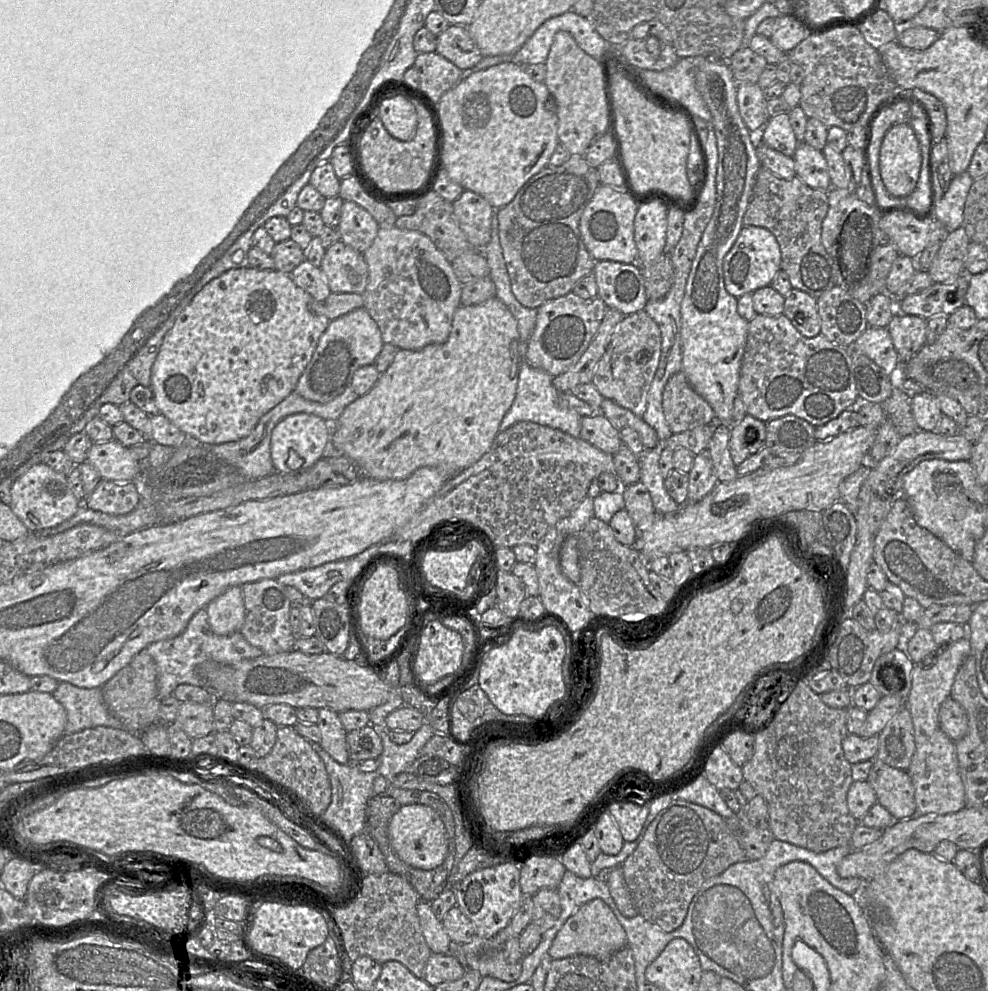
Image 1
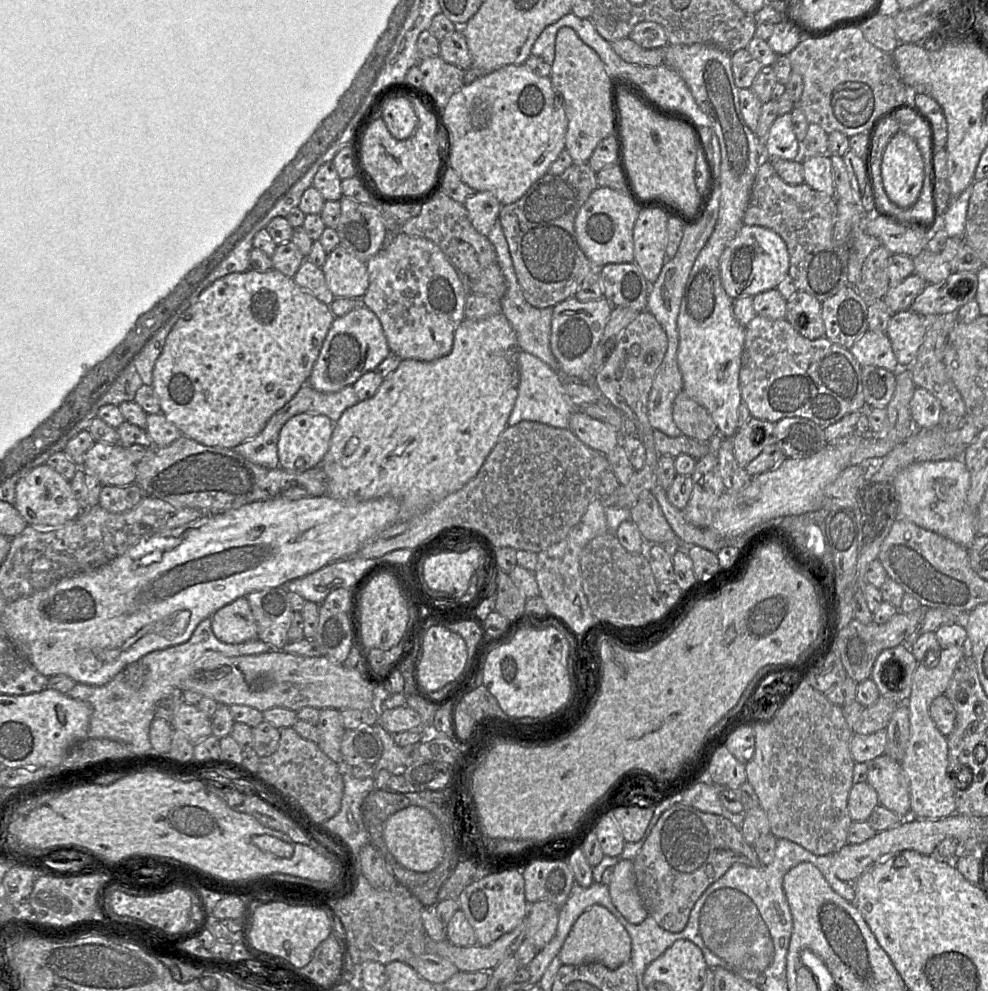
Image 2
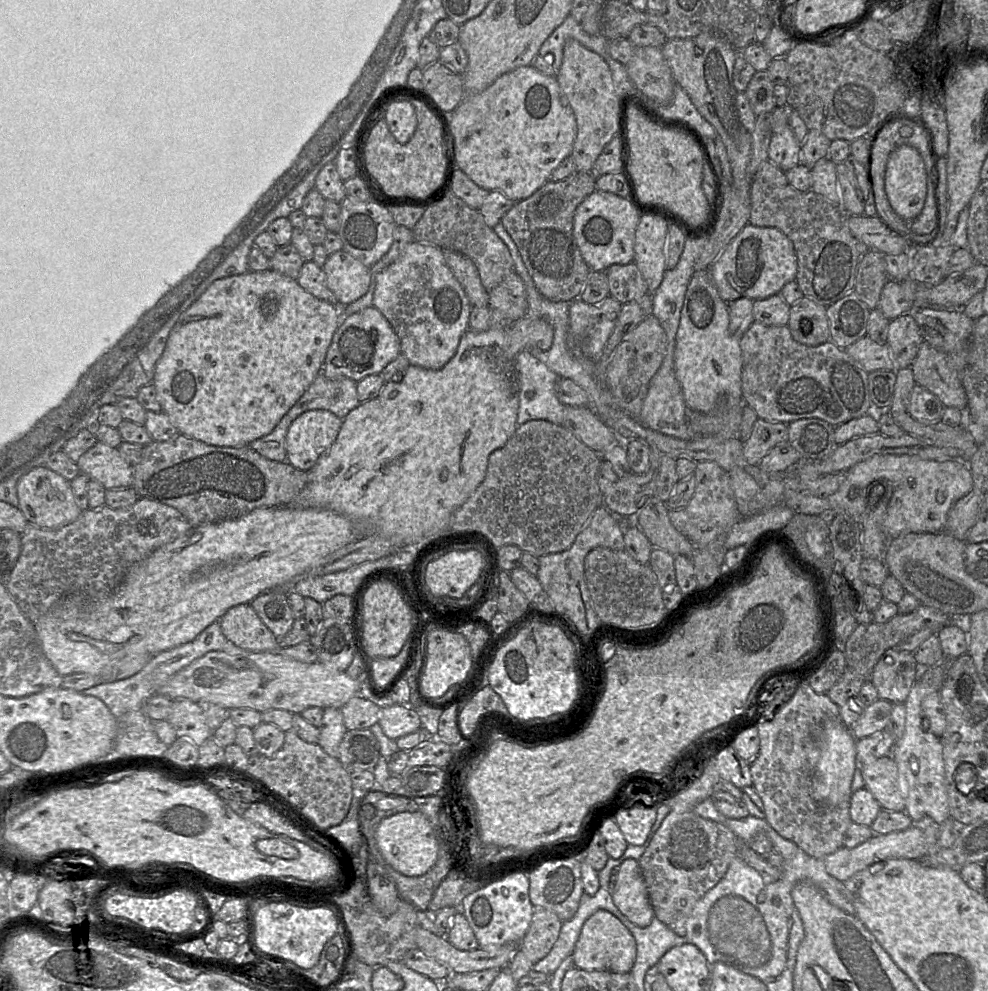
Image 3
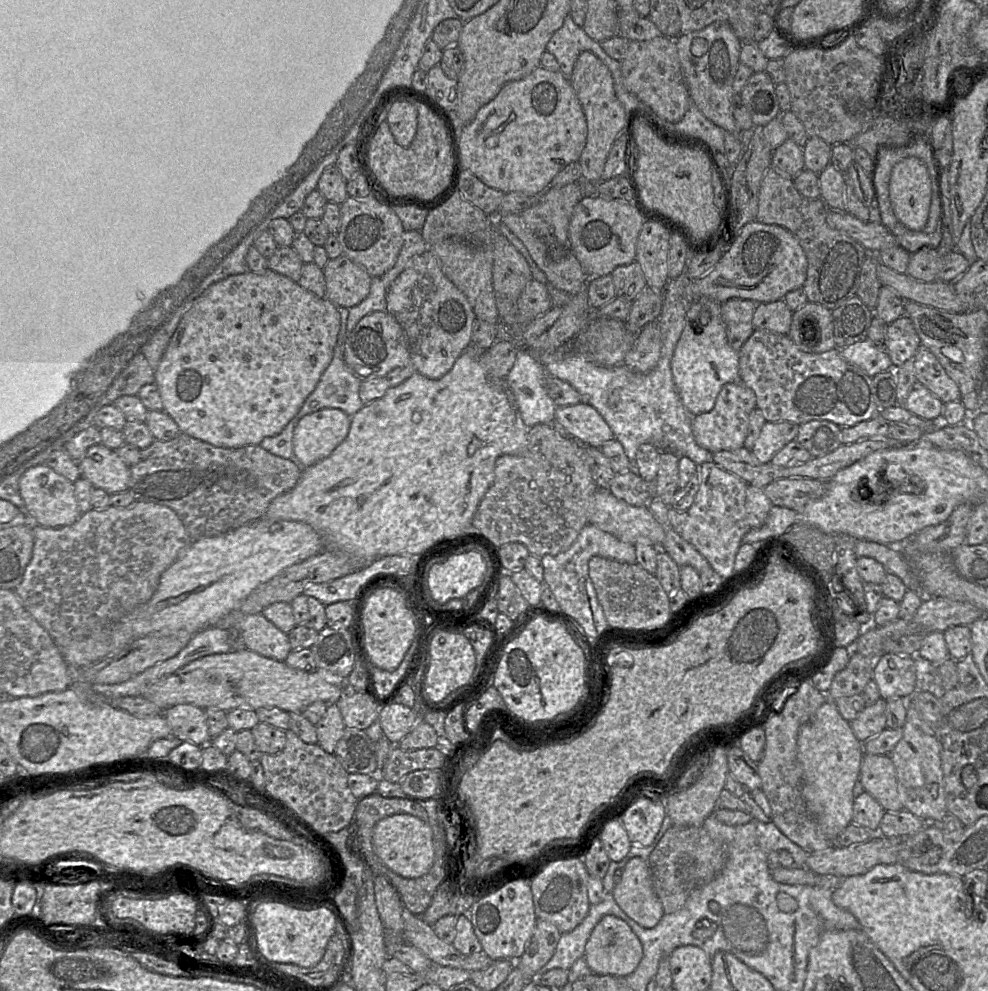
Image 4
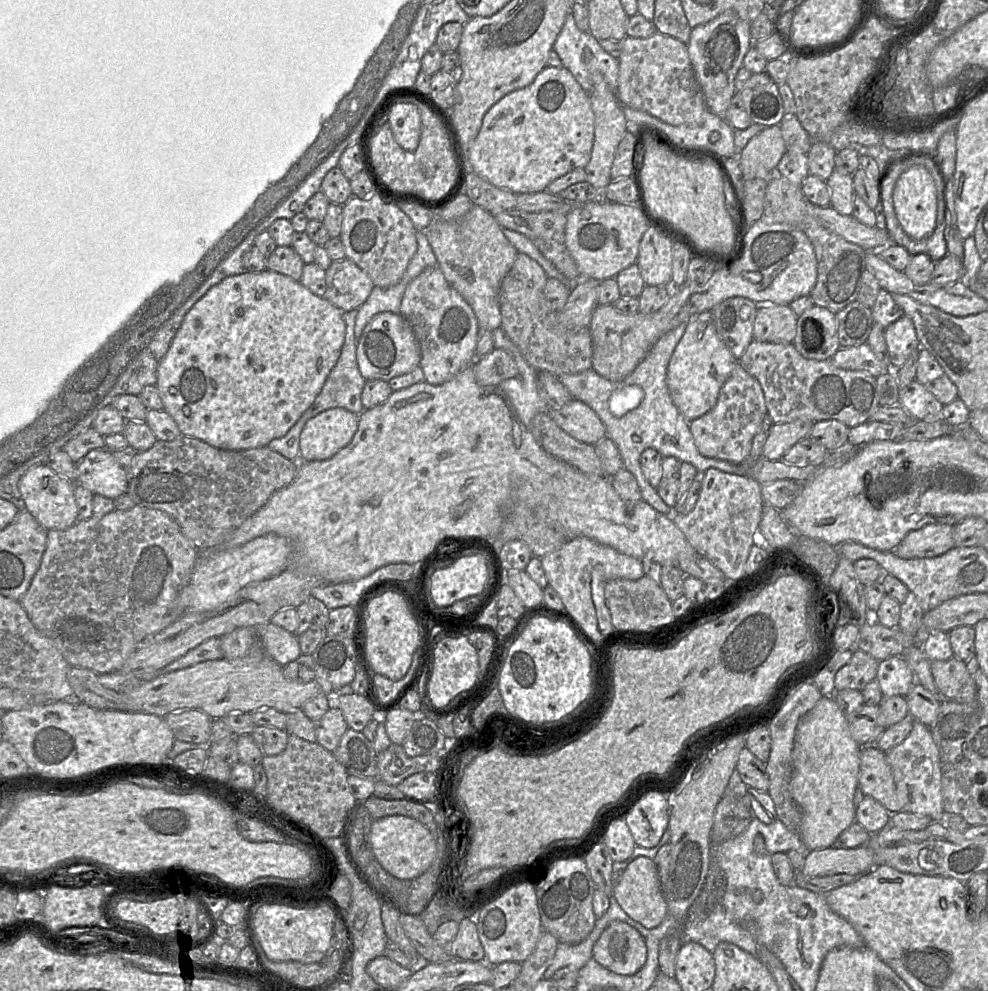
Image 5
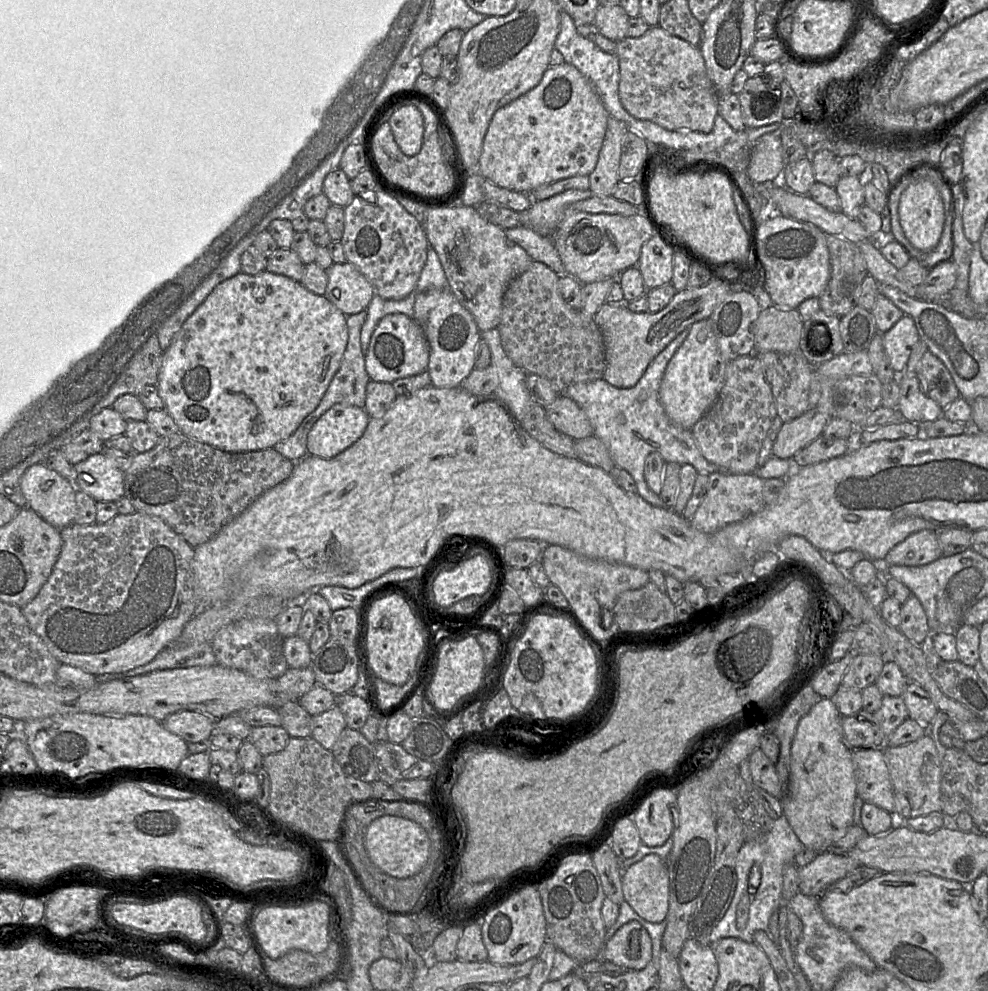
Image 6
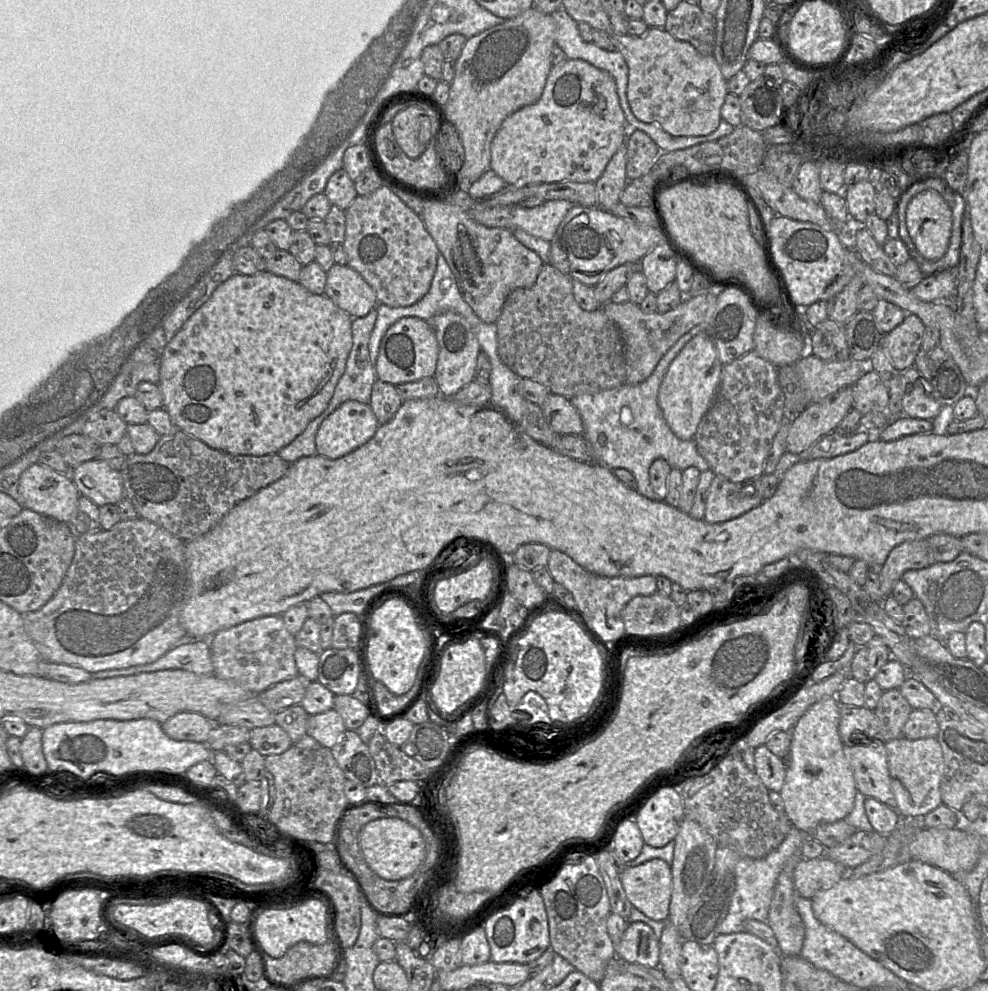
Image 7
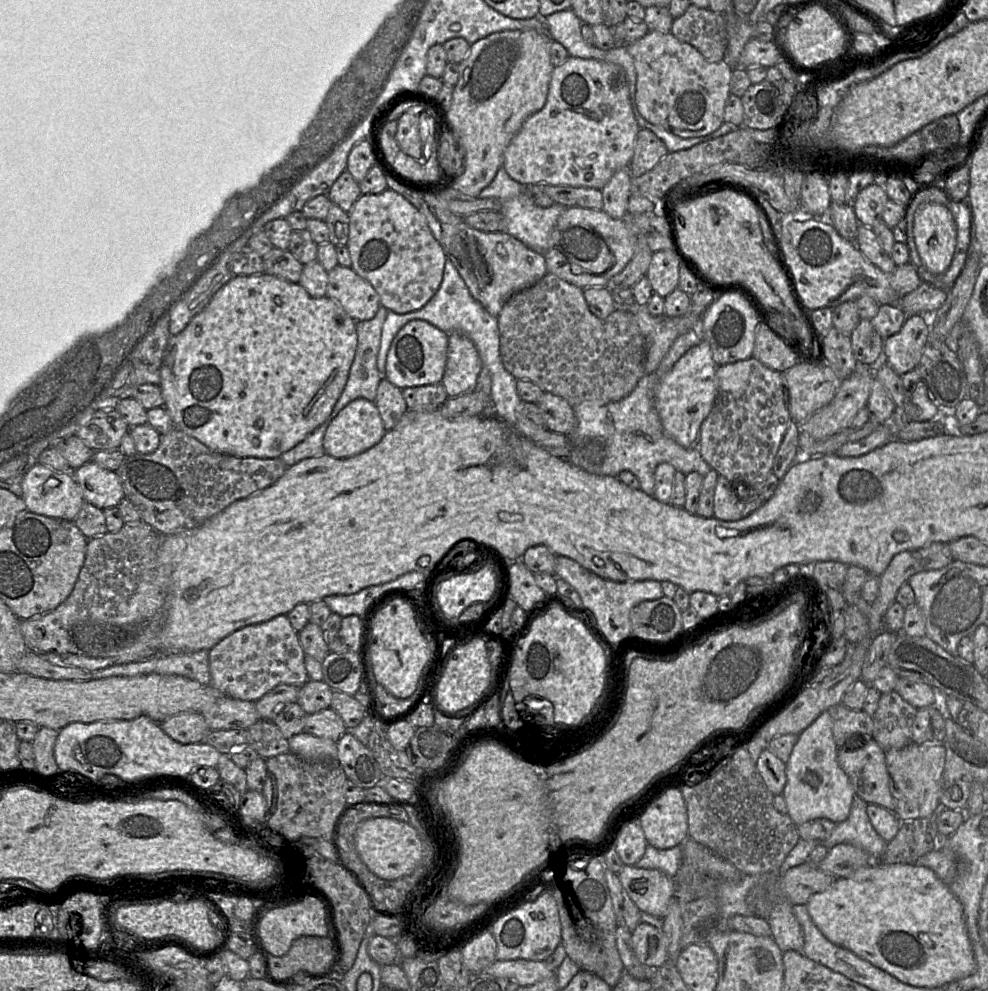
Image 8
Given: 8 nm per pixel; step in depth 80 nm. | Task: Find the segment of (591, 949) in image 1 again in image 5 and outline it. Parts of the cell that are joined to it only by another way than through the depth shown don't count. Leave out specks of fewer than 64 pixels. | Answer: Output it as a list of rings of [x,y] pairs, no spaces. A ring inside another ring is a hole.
[[[614,920],[595,942],[592,958],[612,972],[633,975],[646,962],[645,939],[634,927]]]

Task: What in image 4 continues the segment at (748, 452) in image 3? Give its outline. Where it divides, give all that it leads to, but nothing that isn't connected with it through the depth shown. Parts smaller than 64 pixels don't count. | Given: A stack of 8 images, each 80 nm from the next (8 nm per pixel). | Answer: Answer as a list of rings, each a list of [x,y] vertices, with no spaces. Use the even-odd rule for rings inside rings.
[[[766,421],[751,452],[761,463],[770,463],[780,449],[796,439],[798,431],[798,424]]]

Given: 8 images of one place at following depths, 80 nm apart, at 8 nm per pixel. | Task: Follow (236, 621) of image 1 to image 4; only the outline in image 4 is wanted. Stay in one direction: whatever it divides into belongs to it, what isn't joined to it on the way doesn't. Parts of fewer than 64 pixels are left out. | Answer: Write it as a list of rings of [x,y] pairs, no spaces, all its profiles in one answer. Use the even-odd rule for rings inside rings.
[[[262,614],[245,616],[235,631],[244,648],[264,657],[285,661],[293,650],[288,634],[282,632]]]

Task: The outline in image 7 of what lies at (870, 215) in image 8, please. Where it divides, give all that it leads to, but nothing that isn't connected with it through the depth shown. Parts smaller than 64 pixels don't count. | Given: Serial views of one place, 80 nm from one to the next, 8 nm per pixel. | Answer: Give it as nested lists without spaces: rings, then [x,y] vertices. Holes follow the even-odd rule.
[[[867,180],[847,188],[845,200],[854,224],[863,225],[866,219],[875,213],[876,193],[876,188]]]

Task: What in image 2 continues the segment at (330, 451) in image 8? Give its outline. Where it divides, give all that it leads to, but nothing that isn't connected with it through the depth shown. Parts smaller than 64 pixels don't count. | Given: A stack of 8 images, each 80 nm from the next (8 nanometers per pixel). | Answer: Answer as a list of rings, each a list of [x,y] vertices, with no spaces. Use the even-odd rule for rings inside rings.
[[[301,413],[290,418],[279,433],[279,467],[289,472],[302,473],[319,466],[329,449],[333,430],[334,422],[325,415]]]

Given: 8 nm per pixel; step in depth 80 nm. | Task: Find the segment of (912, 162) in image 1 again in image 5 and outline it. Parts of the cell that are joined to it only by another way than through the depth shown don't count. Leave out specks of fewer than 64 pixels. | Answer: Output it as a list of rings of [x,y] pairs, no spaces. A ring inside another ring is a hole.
[[[913,165],[903,172],[893,189],[893,205],[902,230],[916,240],[926,239],[936,227],[937,199],[936,185],[931,174],[922,165]]]

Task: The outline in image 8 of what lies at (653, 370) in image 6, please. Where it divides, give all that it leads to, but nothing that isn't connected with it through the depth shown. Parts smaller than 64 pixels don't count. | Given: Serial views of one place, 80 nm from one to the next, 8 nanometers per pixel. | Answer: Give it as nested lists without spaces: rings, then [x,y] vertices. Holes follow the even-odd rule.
[[[691,329],[687,333],[680,335],[665,354],[658,368],[651,374],[645,374],[638,381],[635,389],[622,400],[607,404],[583,401],[573,406],[577,418],[577,426],[571,434],[566,435],[570,443],[570,453],[567,460],[574,466],[596,475],[617,477],[621,471],[630,471],[638,478],[640,489],[648,496],[654,496],[654,472],[660,463],[669,463],[676,471],[680,471],[685,475],[690,472],[698,472],[705,476],[712,468],[703,459],[699,449],[685,448],[670,438],[663,429],[654,404],[657,385],[661,378],[691,347],[696,346],[702,340],[702,335],[698,329]]]

